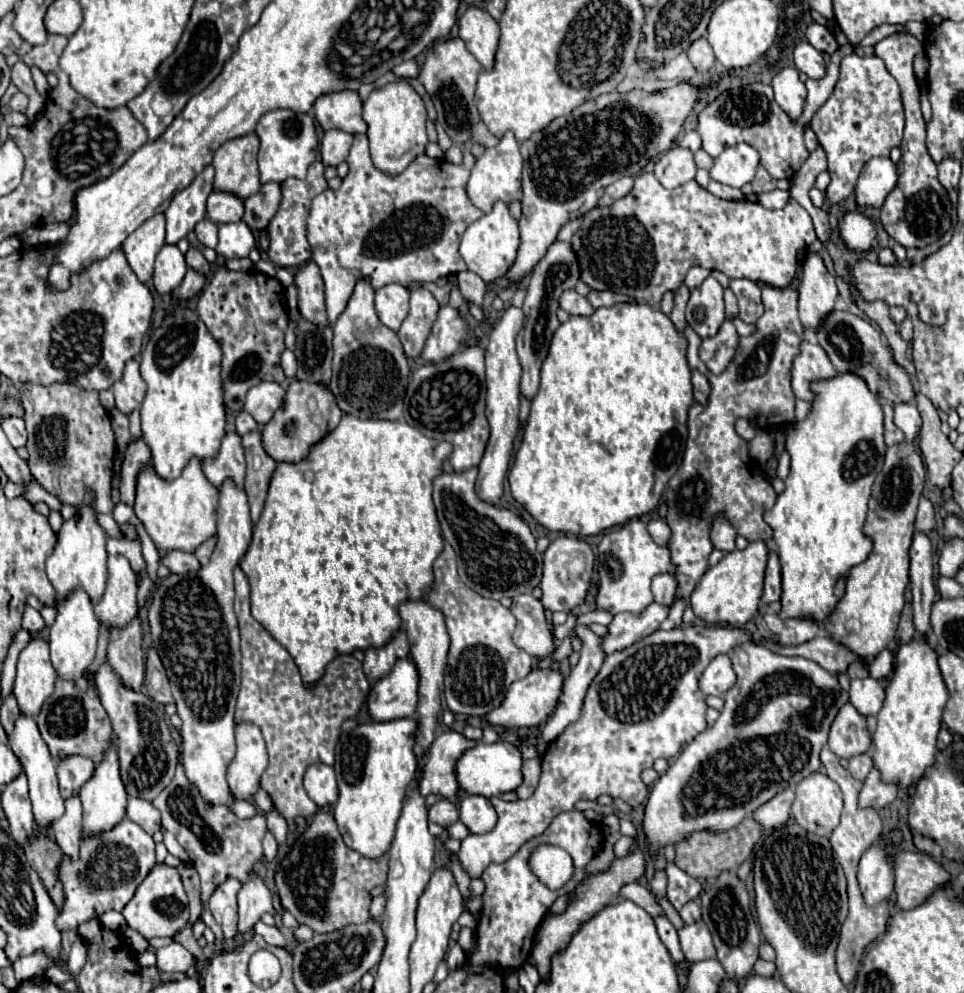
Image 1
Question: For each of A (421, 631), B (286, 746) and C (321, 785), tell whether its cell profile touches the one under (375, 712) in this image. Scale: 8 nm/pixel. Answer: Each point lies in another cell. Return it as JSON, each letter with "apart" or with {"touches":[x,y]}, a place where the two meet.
{"A":{"touches":[418,680]},"B":{"touches":[368,694]},"C":"apart"}

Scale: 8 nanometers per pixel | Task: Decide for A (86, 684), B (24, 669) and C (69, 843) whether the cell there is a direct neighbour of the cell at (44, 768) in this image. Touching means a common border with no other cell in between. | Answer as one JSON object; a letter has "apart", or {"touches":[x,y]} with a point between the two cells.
{"A":{"touches":[44,741]},"B":{"touches":[27,715]},"C":{"touches":[58,818]}}

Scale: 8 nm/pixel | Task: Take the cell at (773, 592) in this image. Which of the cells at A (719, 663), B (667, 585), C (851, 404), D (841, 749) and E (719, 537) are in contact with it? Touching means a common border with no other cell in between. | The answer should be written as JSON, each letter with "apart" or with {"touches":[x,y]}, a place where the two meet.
{"A":"apart","B":"apart","C":{"touches":[780,572]},"D":"apart","E":"apart"}

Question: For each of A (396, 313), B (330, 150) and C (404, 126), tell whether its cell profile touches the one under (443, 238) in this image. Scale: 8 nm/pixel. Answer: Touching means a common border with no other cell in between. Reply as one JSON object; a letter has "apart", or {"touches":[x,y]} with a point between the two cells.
{"A":{"touches":[390,283]},"B":{"touches":[350,148]},"C":{"touches":[381,170]}}

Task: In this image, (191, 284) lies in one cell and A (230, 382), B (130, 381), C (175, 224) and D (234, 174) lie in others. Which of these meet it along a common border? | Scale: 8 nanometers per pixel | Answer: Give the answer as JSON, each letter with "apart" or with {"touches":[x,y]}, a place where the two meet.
{"A":{"touches":[203,286]},"B":"apart","C":"apart","D":"apart"}

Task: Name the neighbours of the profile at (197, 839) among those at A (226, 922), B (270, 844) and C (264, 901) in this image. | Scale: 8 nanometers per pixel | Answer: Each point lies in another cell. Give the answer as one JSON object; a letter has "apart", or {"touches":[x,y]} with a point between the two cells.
{"A":{"touches":[223,882]},"B":{"touches":[262,845]},"C":{"touches":[248,877]}}

